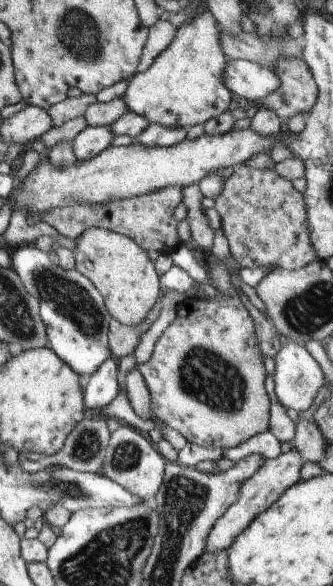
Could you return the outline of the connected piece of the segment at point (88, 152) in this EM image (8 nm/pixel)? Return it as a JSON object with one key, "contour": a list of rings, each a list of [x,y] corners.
{"contour":[[[109,125],[84,128],[71,140],[76,160],[81,161],[98,154],[112,142],[114,137]]]}

